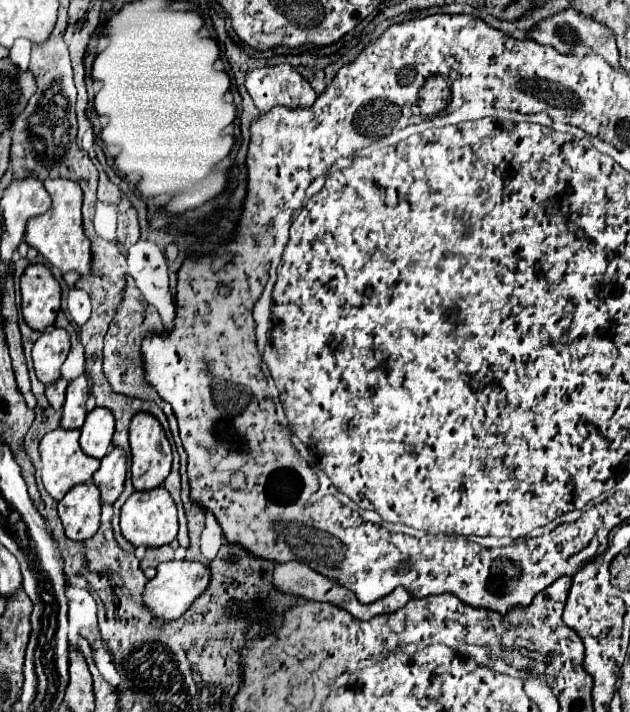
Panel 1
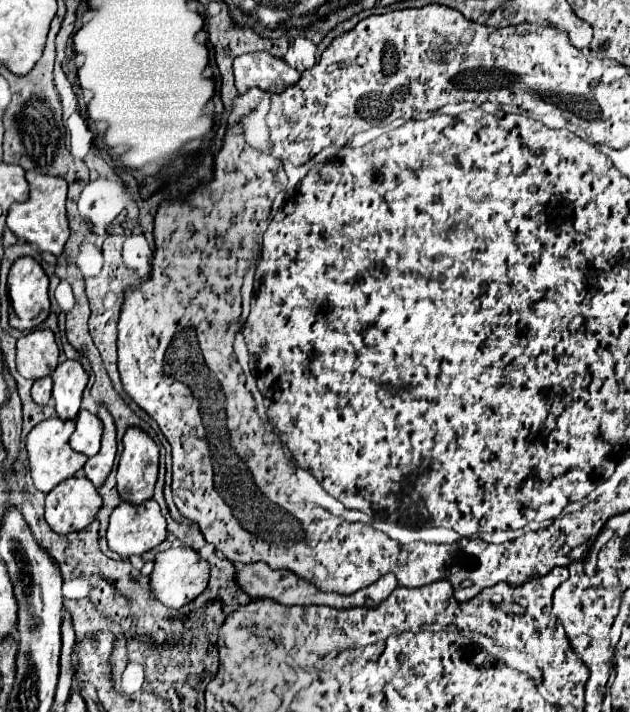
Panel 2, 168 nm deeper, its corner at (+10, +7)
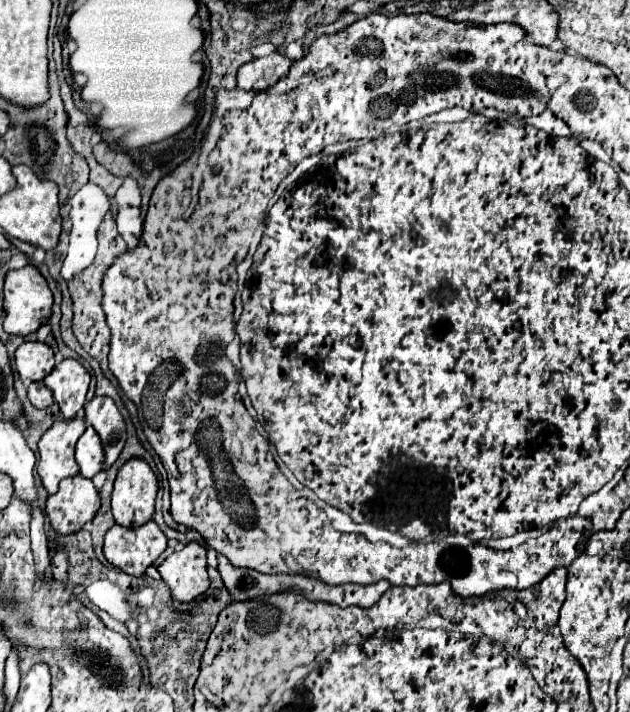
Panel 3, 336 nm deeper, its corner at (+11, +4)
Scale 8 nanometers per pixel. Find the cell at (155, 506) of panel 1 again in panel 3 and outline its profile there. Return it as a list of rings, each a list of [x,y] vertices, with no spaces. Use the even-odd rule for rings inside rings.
[[[148,522],[138,528],[124,528],[124,526],[112,526],[104,538],[104,556],[106,560],[120,568],[122,572],[130,576],[144,576],[146,568],[166,550],[166,536],[156,526],[156,522]]]

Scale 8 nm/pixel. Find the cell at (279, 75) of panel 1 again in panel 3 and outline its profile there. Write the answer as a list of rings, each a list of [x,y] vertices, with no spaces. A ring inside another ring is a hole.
[[[272,52],[262,58],[254,58],[252,62],[240,66],[238,70],[238,88],[240,90],[264,90],[282,78],[290,68],[290,58],[280,52]]]

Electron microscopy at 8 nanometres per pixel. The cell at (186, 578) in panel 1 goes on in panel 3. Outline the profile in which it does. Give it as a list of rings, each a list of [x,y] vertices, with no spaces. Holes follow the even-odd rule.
[[[190,542],[168,556],[158,566],[158,572],[178,602],[192,602],[210,586],[206,570],[206,548],[198,542]]]

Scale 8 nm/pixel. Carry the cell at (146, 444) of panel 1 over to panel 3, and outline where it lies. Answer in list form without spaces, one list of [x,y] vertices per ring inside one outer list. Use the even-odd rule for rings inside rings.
[[[128,460],[114,482],[112,514],[116,524],[138,528],[152,520],[158,480],[144,460]]]

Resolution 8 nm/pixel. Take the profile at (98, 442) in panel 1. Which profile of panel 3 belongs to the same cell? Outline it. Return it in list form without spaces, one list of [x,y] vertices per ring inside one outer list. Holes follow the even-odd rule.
[[[92,426],[86,428],[86,432],[80,436],[76,444],[76,462],[80,468],[80,474],[92,479],[104,469],[104,450],[98,434],[92,430]]]

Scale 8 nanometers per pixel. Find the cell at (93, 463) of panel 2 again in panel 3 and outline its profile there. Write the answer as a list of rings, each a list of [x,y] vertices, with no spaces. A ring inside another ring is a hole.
[[[94,396],[90,402],[86,402],[84,412],[86,422],[96,430],[96,434],[102,440],[106,454],[104,468],[108,468],[116,462],[126,442],[126,422],[120,410],[116,408],[114,400],[108,396]]]

